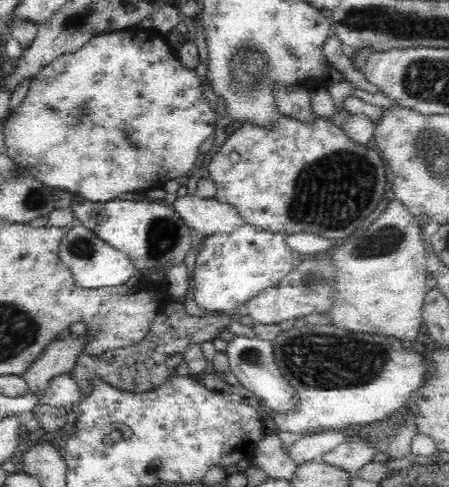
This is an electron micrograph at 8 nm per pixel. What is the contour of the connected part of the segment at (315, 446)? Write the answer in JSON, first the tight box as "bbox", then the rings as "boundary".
{"bbox":[288,431,347,464],"boundary":[[[325,431],[310,433],[289,447],[288,456],[296,464],[321,460],[322,456],[347,440],[345,432]]]}

